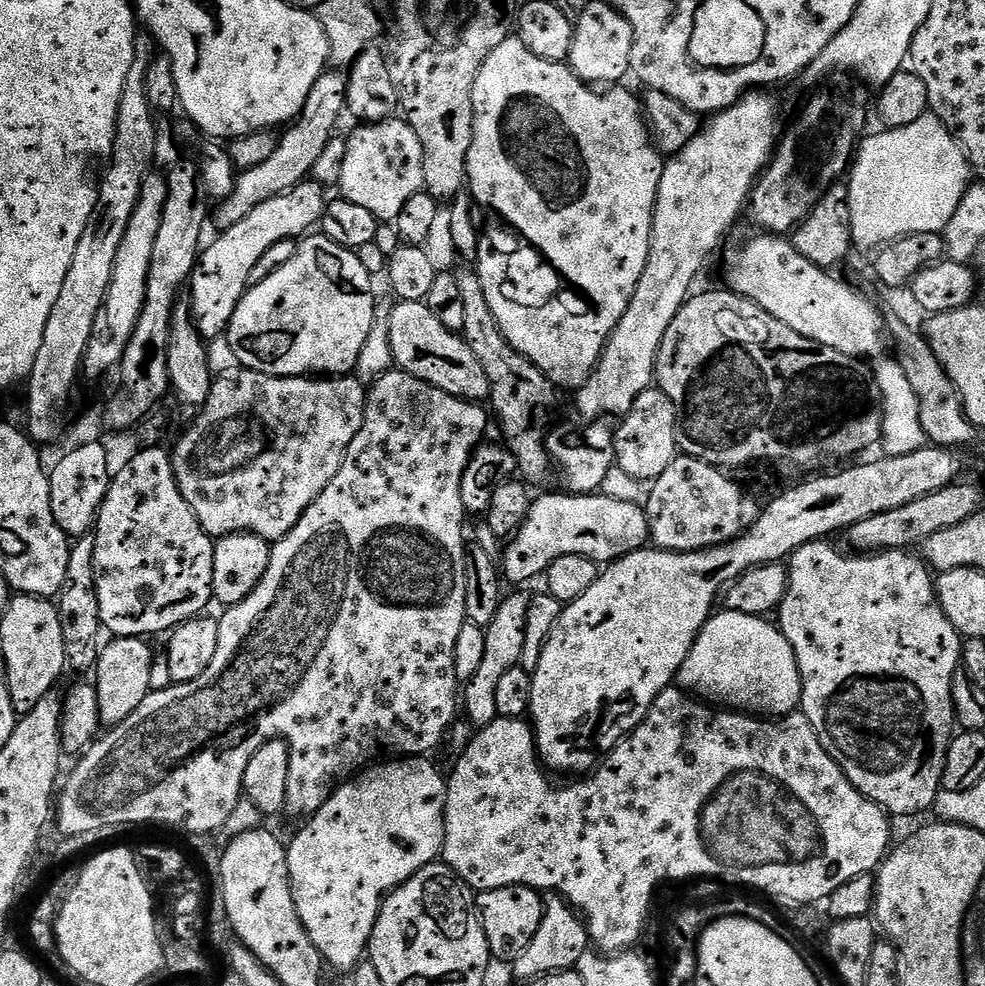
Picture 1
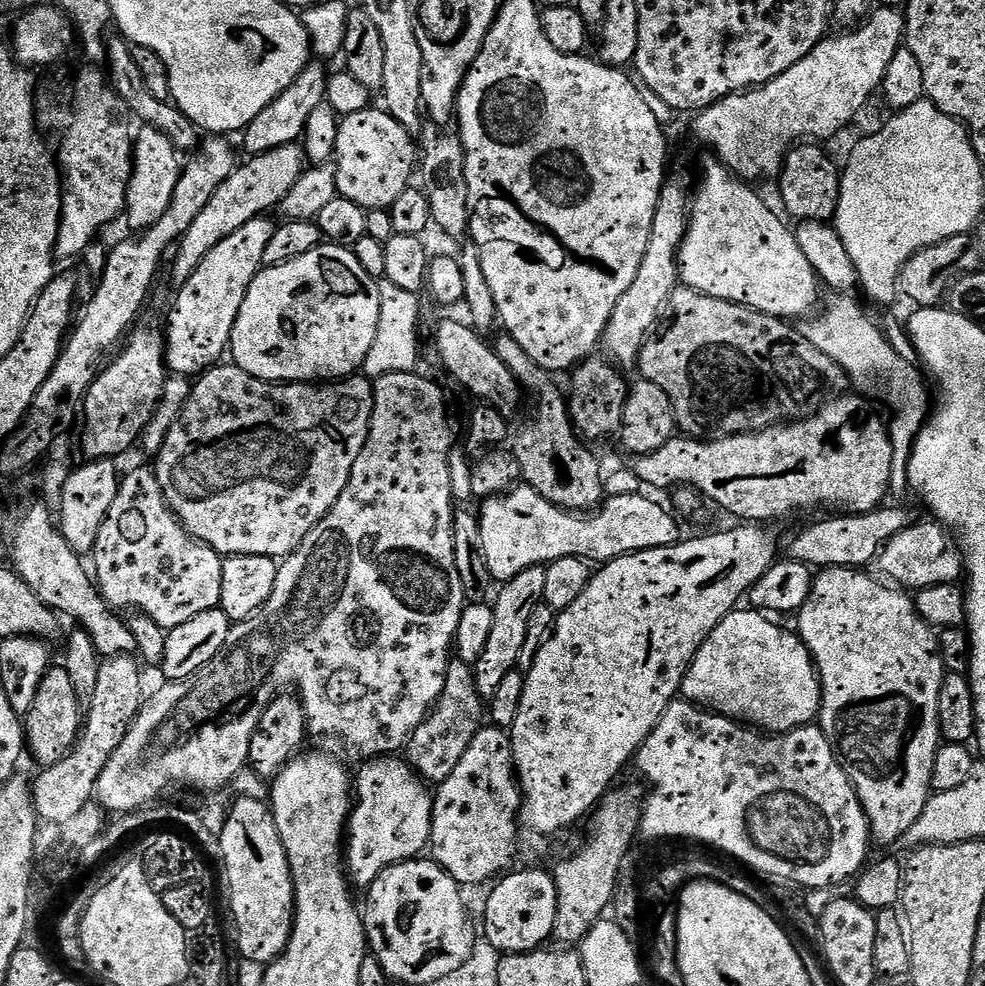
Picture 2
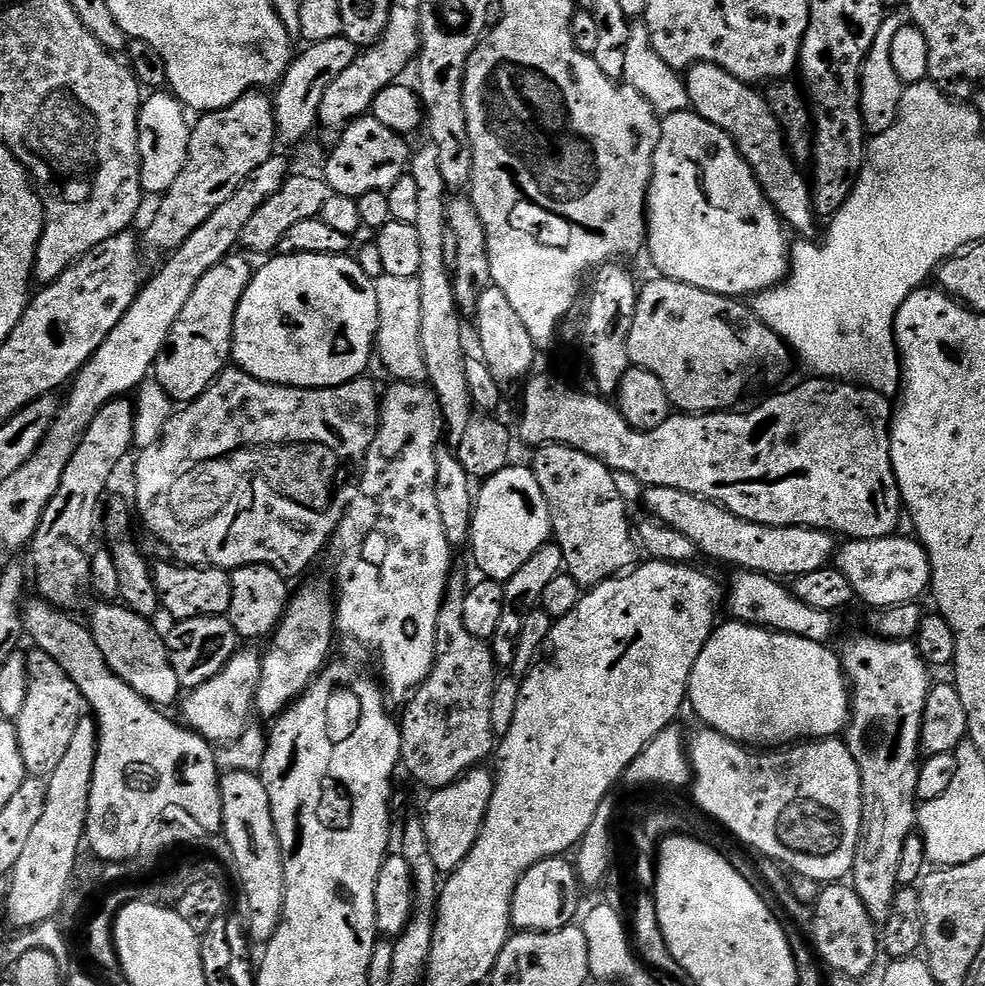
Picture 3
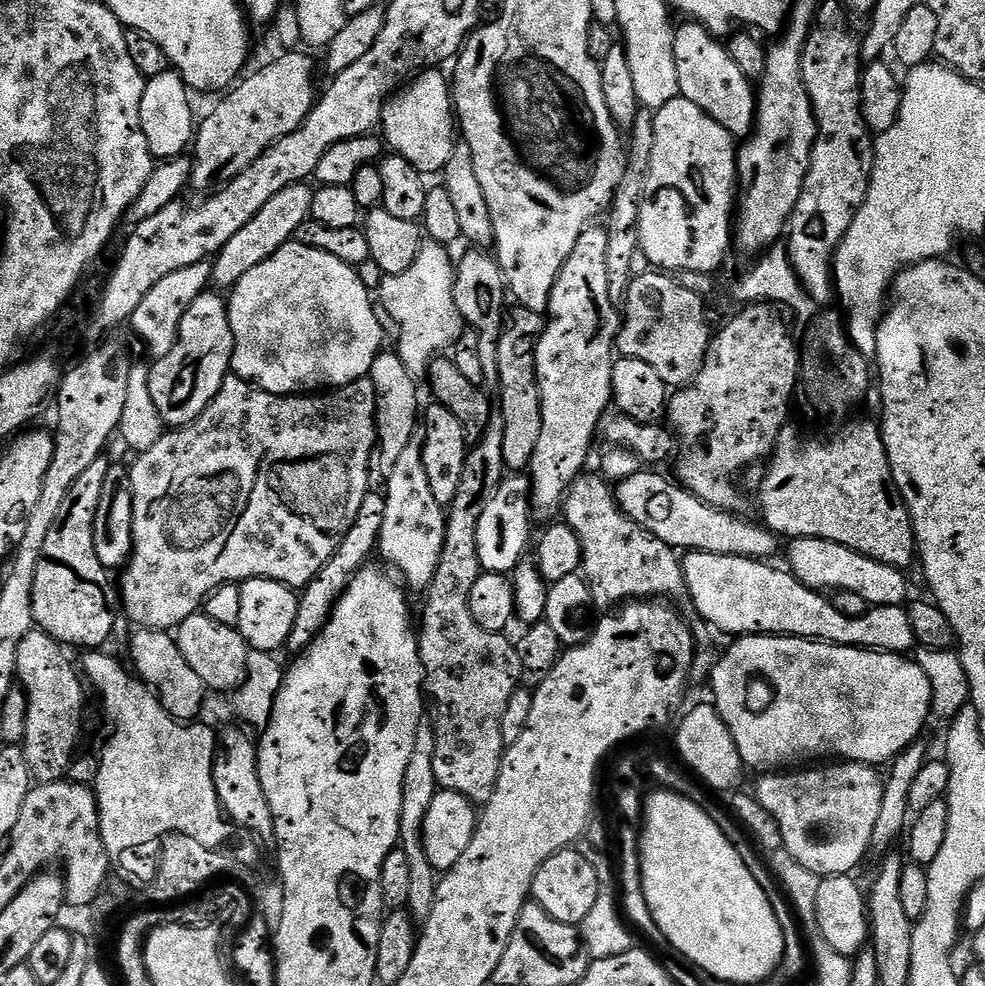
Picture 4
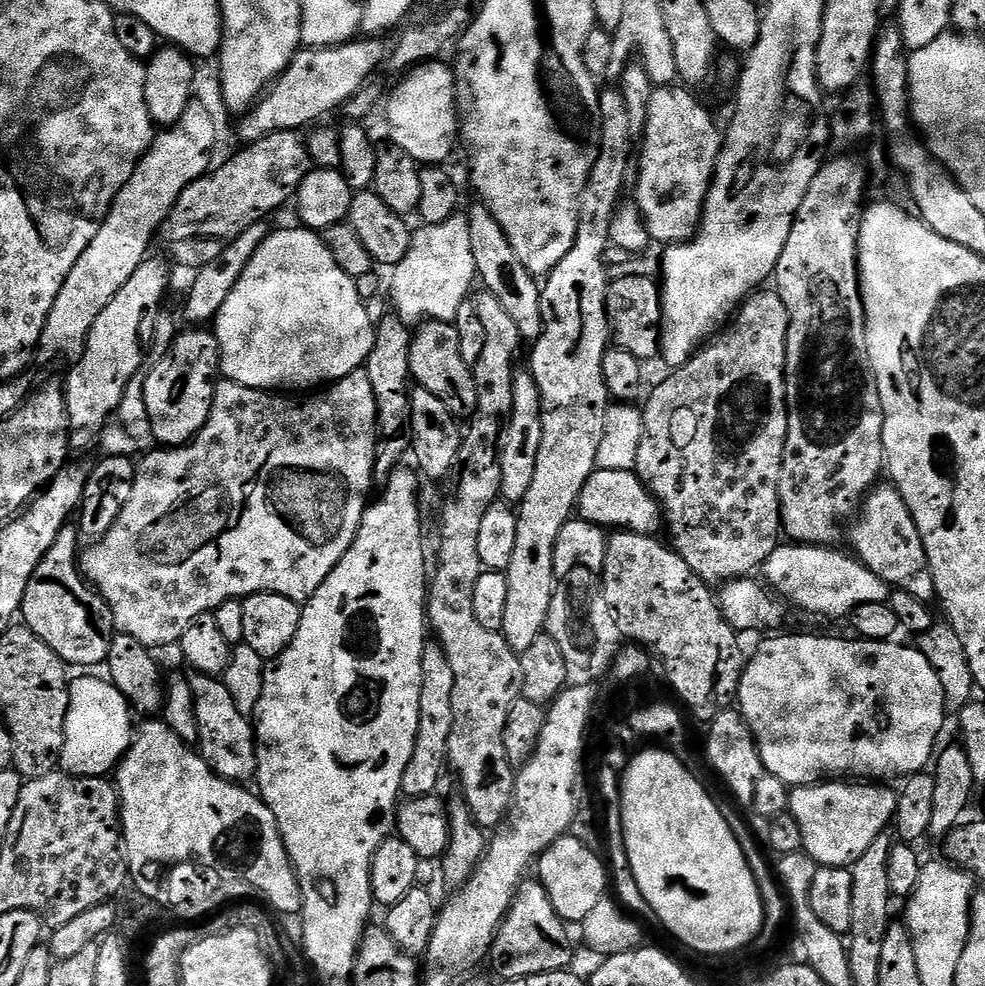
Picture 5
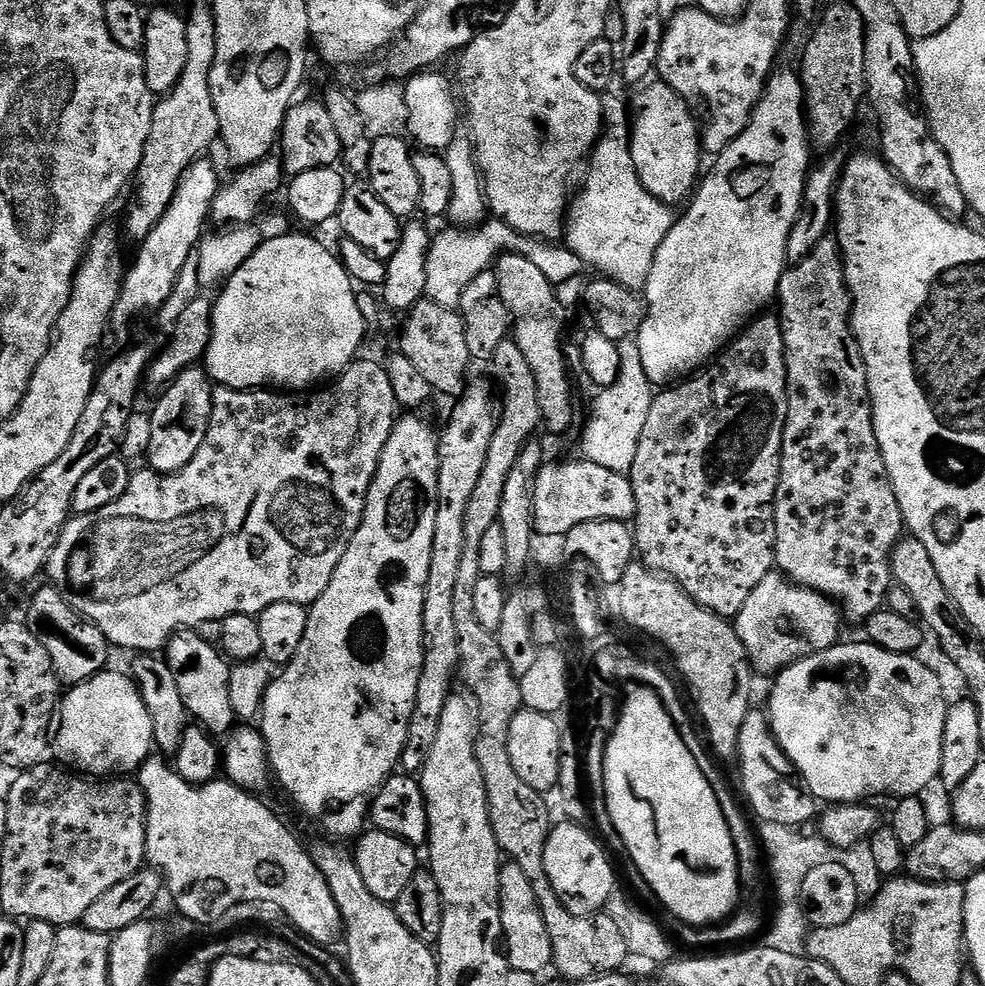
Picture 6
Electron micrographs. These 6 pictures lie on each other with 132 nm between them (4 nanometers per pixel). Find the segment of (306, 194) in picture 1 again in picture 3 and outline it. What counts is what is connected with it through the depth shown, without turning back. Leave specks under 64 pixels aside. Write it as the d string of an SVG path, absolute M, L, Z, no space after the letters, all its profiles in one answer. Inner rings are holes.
M233 254L222 258L194 286L190 302L178 314L178 322L168 335L166 346L154 365L154 379L166 392L169 400L183 406L196 400L225 371L232 354L232 331L238 302L252 280L254 264L247 260L247 255Z

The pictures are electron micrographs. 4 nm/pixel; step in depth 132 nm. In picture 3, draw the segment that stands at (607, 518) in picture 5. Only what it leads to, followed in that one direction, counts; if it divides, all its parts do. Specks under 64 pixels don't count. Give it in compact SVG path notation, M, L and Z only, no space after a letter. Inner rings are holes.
M666 486L648 488L645 493L644 504L651 519L686 534L686 538L694 542L697 553L704 555L705 552L712 560L733 564L736 570L757 572L773 578L795 578L829 567L838 551L837 537L821 528L766 526L750 522L726 511L714 500L703 500L700 496L670 490Z

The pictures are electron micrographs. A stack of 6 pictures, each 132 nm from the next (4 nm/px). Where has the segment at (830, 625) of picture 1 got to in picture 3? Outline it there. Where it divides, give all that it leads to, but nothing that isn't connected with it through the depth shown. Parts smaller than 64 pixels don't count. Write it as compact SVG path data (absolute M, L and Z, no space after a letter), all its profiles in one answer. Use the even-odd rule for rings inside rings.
M875 634L868 636L852 636L844 644L844 649L839 649L840 663L844 666L844 675L850 685L850 715L846 729L846 743L854 762L858 762L858 770L862 778L862 826L858 846L854 854L854 866L850 873L850 887L856 891L858 898L862 898L862 906L866 906L866 914L877 926L883 926L890 918L890 910L894 906L896 889L898 887L898 862L902 862L902 846L906 846L906 838L914 834L918 824L918 801L916 798L916 787L918 786L918 774L922 763L920 751L920 735L922 734L922 710L926 710L926 698L930 687L930 669L925 660L920 656L912 640L885 640Z

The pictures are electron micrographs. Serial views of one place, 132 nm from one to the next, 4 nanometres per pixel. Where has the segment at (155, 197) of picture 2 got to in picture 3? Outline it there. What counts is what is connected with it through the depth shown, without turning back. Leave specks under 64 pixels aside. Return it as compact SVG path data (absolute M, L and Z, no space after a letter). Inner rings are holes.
M164 90L153 91L149 96L152 97L141 103L138 118L140 187L145 193L163 194L178 182L178 174L182 174L182 166L186 166L192 130L189 113L175 96Z

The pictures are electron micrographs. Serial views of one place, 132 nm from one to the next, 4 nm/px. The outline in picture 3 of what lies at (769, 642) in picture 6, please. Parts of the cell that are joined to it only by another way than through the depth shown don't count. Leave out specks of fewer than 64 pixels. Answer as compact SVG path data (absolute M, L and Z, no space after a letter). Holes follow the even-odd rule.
M893 534L873 540L848 540L839 545L834 567L850 578L856 600L865 600L872 610L887 610L894 606L917 603L923 592L929 591L932 567L924 545L911 535Z

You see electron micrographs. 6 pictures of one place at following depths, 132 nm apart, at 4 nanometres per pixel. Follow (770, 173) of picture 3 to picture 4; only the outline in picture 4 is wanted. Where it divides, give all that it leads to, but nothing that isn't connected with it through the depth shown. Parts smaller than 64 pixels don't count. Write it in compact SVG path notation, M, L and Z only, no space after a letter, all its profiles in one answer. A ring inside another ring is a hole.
M684 22L676 28L674 38L674 66L678 66L680 95L694 106L706 110L734 138L744 138L753 131L757 120L756 92L753 81L730 58L727 47L701 24Z

